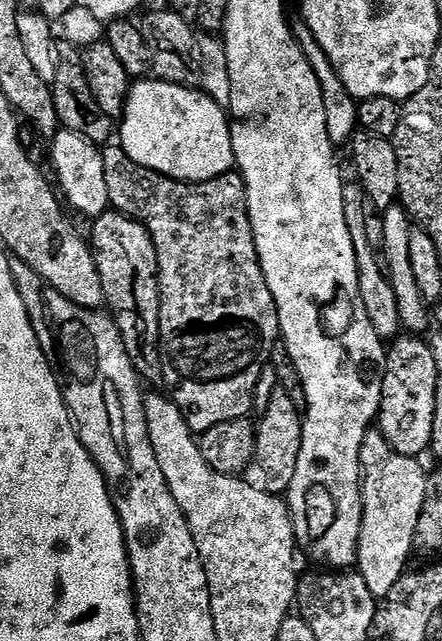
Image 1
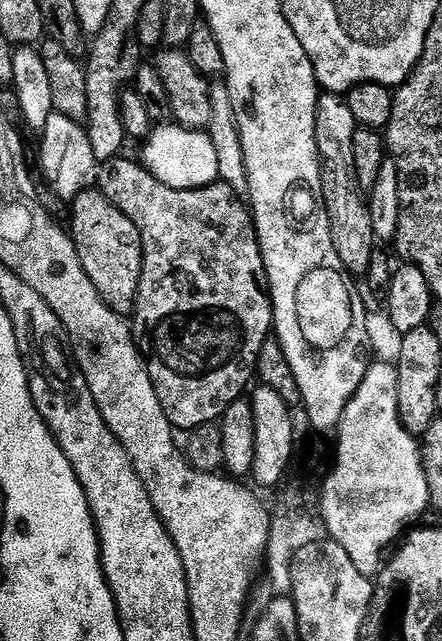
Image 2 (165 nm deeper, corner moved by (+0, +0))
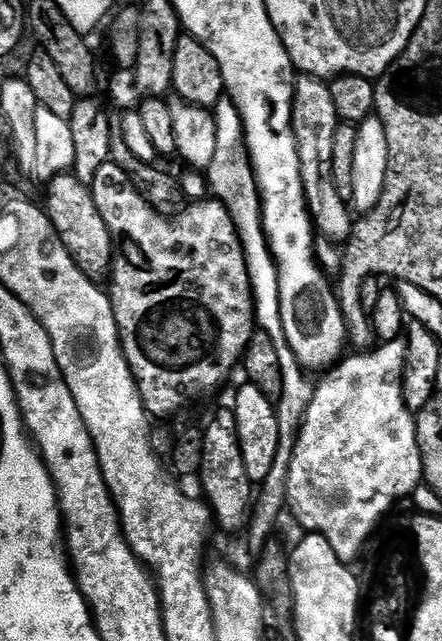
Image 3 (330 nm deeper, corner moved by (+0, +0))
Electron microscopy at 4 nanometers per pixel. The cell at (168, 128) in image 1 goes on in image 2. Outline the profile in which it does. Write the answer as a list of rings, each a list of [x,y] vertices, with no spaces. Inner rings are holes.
[[[177,122],[153,127],[143,141],[142,163],[150,175],[174,190],[204,188],[220,180],[218,153],[207,131],[185,128]],[[161,127],[161,128],[158,128]]]

